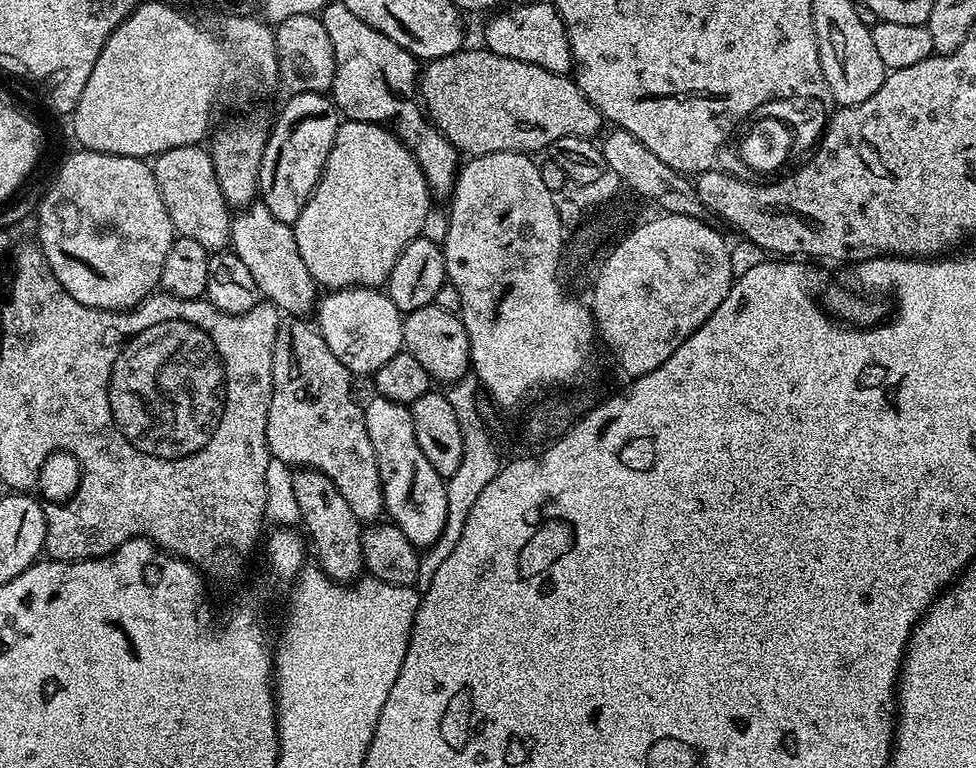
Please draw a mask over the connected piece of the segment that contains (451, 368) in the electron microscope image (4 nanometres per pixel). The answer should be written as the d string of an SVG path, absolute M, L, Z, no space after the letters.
M427 304L403 317L403 347L422 365L422 370L433 381L441 380L441 385L453 384L463 376L469 375L472 355L466 326L459 315L450 310L438 310L435 304Z

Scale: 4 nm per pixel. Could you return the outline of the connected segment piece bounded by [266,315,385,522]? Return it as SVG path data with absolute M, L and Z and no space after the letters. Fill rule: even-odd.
M285 315L274 338L272 397L266 422L269 453L286 465L313 468L326 474L326 478L330 478L330 482L338 486L338 494L342 494L342 498L350 502L350 510L354 510L357 520L379 521L385 515L380 471L374 458L374 446L370 446L370 434L366 434L363 407L359 403L356 405L356 400L352 397L354 376L331 353L317 329L311 323L306 323L308 322L299 316Z

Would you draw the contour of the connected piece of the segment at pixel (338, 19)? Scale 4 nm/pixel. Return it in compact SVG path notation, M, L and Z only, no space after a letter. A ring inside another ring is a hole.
M329 2L319 13L319 18L330 34L334 46L334 82L330 89L332 101L349 120L389 122L396 120L394 131L400 141L412 152L433 197L451 197L456 187L458 153L455 146L432 124L417 103L418 61L398 42L378 34L362 18L350 14L342 2ZM413 100L413 101L412 101Z

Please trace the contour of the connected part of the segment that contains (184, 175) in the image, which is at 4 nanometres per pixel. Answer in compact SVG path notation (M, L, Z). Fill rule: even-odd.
M200 144L166 150L155 157L154 171L175 235L194 238L194 242L210 254L227 249L232 238L232 221L229 206L222 198L222 190L214 174L211 151Z

